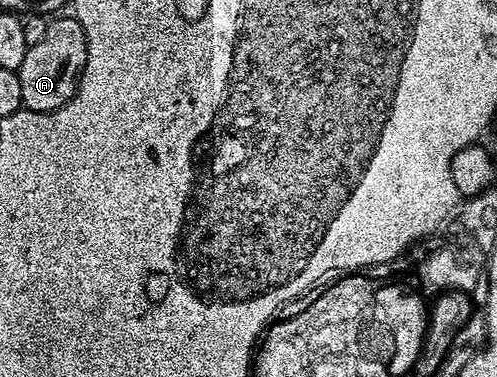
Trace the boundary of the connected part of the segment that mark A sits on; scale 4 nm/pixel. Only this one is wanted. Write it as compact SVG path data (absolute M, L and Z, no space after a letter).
M56 16L49 21L46 36L28 48L25 59L16 71L18 84L22 84L23 109L50 112L62 108L76 94L80 74L88 59L86 36L75 16L60 17L64 16Z

